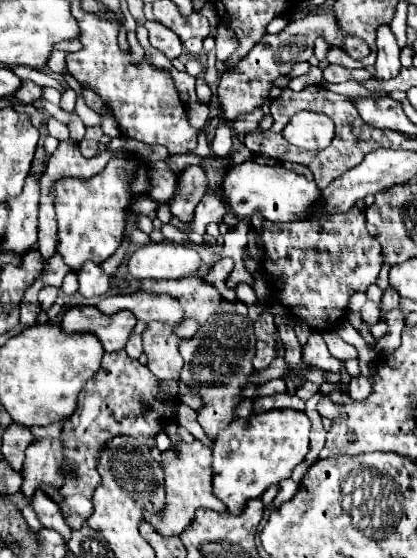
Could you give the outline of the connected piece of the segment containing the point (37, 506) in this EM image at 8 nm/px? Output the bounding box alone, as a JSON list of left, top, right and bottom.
[29,490,71,540]

